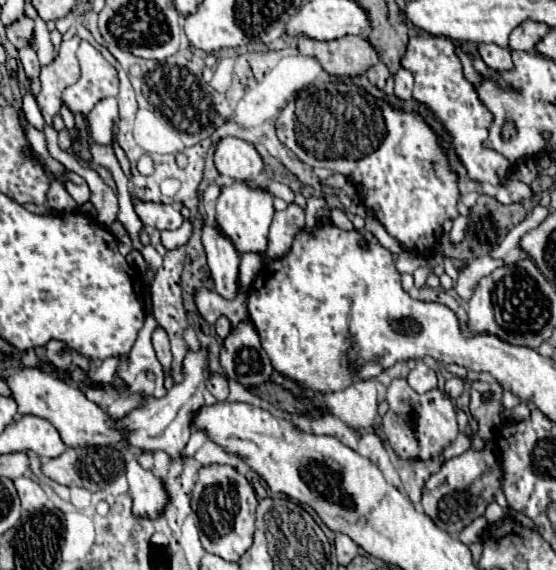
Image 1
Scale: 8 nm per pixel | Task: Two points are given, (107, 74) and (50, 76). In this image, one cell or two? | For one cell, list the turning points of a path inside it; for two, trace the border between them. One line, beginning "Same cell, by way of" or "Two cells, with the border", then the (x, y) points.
Two cells, with the border (62, 104), (63, 91), (69, 85), (76, 83), (80, 77), (80, 63), (78, 62), (76, 52), (82, 40)

